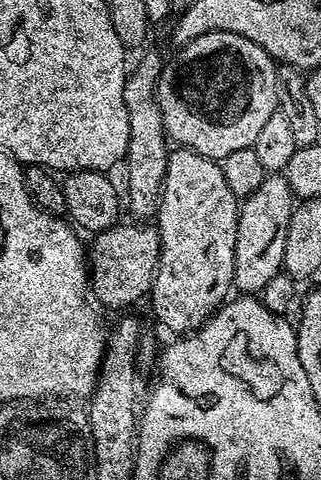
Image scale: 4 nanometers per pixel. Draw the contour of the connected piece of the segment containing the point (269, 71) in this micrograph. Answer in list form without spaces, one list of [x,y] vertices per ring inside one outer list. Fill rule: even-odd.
[[[208,32],[204,36],[200,36],[196,40],[192,40],[188,45],[181,47],[177,51],[178,55],[174,59],[165,63],[162,78],[158,82],[158,103],[160,104],[160,112],[164,120],[164,128],[166,129],[167,139],[171,143],[177,144],[181,149],[194,150],[200,156],[221,160],[232,156],[232,152],[240,152],[241,150],[249,150],[254,145],[256,136],[264,128],[268,116],[272,116],[275,110],[279,109],[278,105],[278,66],[273,58],[268,56],[268,52],[264,52],[264,48],[260,48],[260,44],[252,44],[252,40],[244,40],[244,36],[236,36],[236,32]]]

